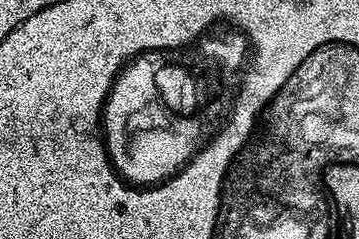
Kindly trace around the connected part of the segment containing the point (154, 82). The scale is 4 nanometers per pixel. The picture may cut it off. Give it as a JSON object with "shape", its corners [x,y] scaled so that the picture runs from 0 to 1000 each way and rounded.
{"shape":[[[627,113],[618,138],[585,134],[532,180],[507,188],[404,188],[404,205],[370,205],[359,238],[326,255],[326,289],[292,322],[292,389],[281,389],[281,439],[270,439],[270,506],[259,506],[259,556],[270,556],[270,607],[281,607],[281,657],[315,724],[315,757],[359,808],[437,808],[460,774],[482,774],[504,724],[526,724],[571,623],[593,623],[616,590],[616,556],[638,540],[660,439],[671,439],[677,343],[705,305],[696,251],[696,180],[657,113]]]}

